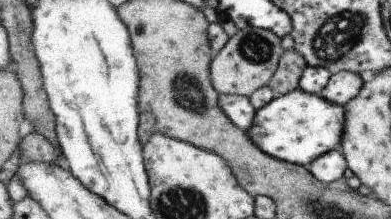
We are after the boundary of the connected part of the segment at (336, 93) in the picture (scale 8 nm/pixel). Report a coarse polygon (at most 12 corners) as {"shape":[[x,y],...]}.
{"shape":[[339,71],[320,96],[347,105],[359,95],[364,79],[359,73]]}

